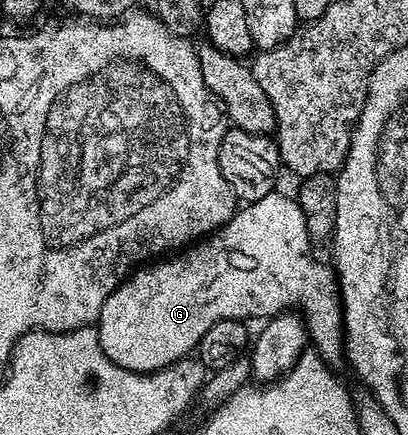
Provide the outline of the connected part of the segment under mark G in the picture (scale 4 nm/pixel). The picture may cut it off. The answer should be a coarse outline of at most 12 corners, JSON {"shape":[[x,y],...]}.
{"shape":[[291,195],[135,269],[104,356],[154,374],[220,320],[295,310],[344,358],[338,275]]}

